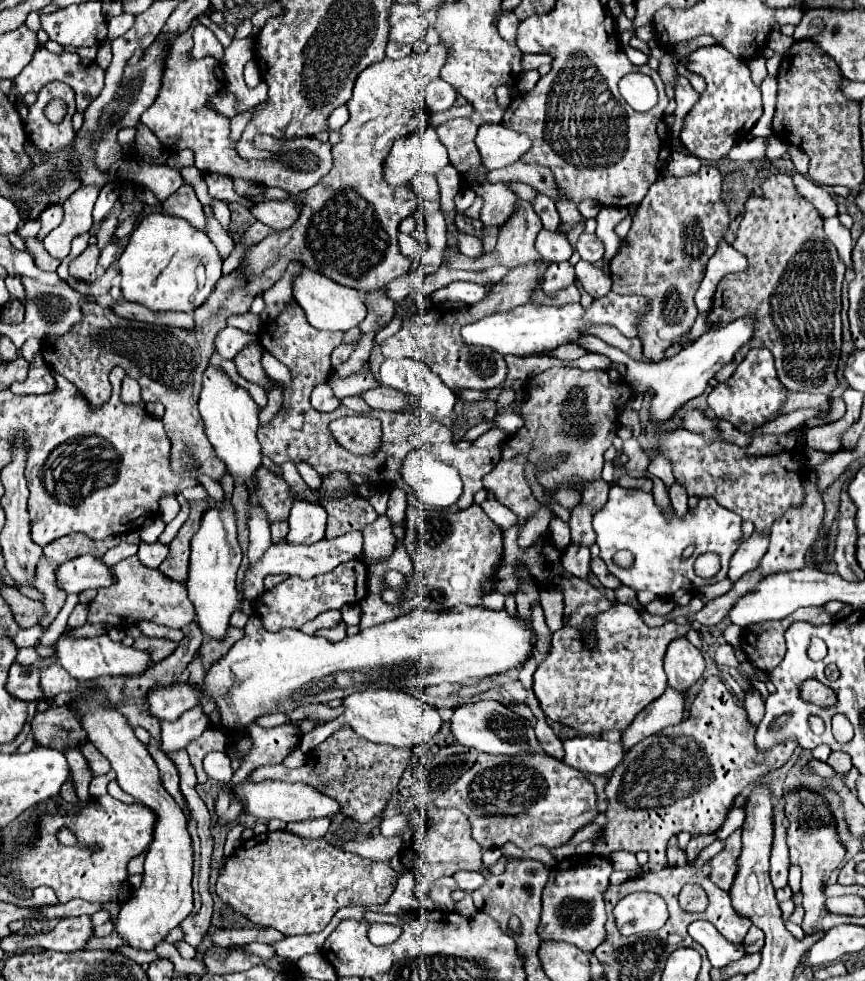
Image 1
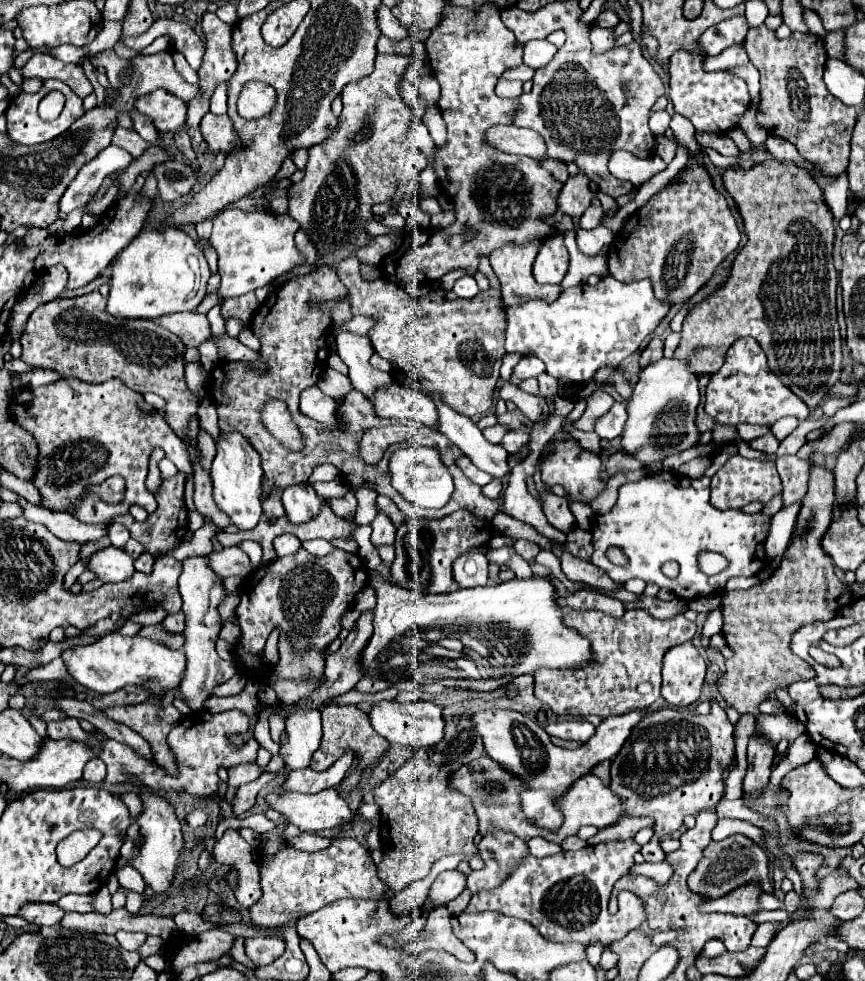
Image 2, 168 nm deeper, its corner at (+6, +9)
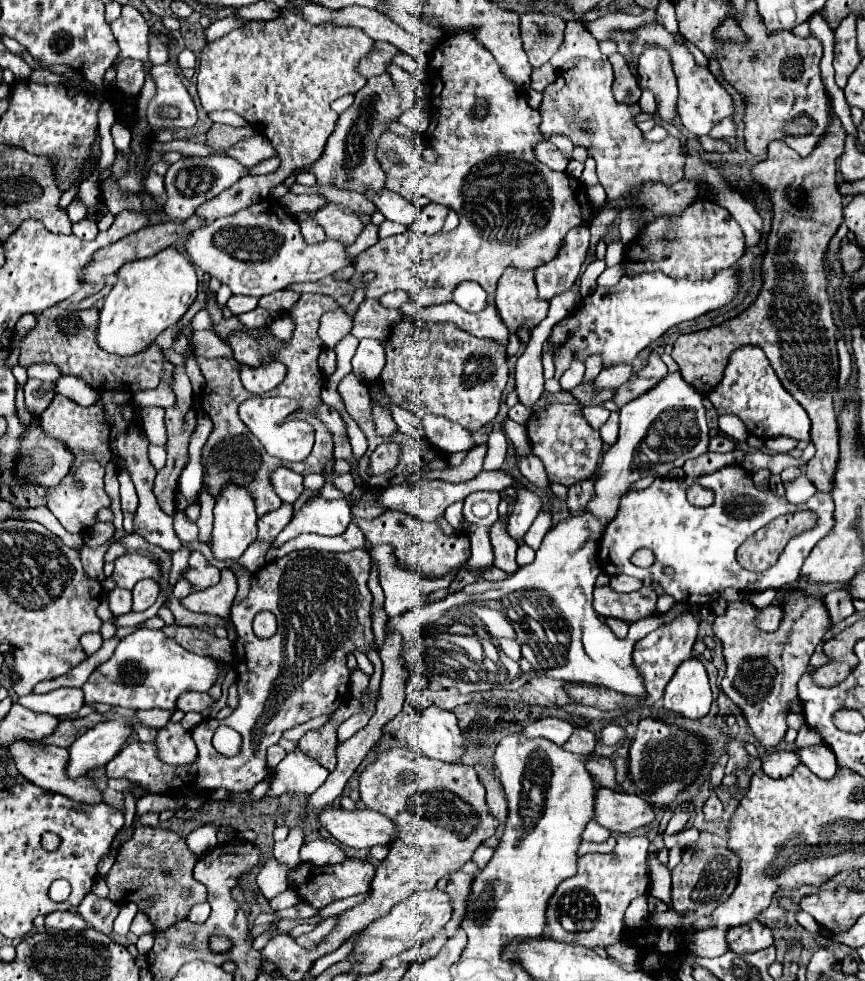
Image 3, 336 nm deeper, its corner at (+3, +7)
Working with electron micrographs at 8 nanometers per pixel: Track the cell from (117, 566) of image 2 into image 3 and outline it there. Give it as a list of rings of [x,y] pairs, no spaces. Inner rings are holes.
[[[123,554],[115,560],[115,570],[113,570],[113,582],[117,588],[133,590],[133,586],[143,580],[143,578],[159,578],[159,566],[153,558],[143,556],[143,554]]]

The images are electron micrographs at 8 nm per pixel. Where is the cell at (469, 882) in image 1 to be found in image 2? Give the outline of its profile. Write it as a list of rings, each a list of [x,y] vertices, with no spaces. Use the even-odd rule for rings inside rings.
[[[458,870],[442,872],[428,890],[428,902],[432,904],[432,908],[446,906],[450,900],[460,896],[464,886],[466,886],[466,876],[462,872]]]

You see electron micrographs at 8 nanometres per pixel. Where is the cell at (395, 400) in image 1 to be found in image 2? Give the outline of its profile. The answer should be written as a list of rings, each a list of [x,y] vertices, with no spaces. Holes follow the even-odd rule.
[[[392,382],[390,388],[376,398],[372,398],[376,406],[376,414],[382,418],[406,418],[406,420],[416,420],[428,428],[438,428],[438,410],[436,404],[424,396],[416,394],[416,390],[408,390],[406,386],[400,386],[398,382]]]

